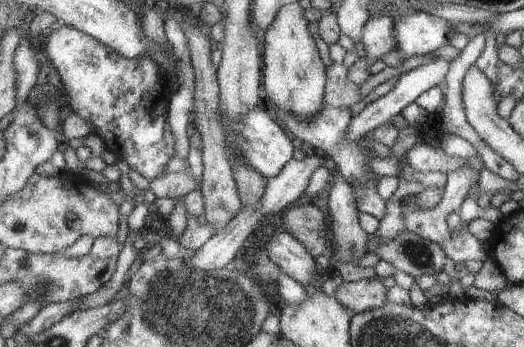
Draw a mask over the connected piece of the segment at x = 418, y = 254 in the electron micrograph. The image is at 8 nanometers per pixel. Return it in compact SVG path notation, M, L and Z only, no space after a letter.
M409 231L401 233L391 241L379 241L371 234L369 253L377 253L381 260L389 261L398 271L415 278L425 274L439 275L444 271L447 261L447 253L443 251L443 247Z

